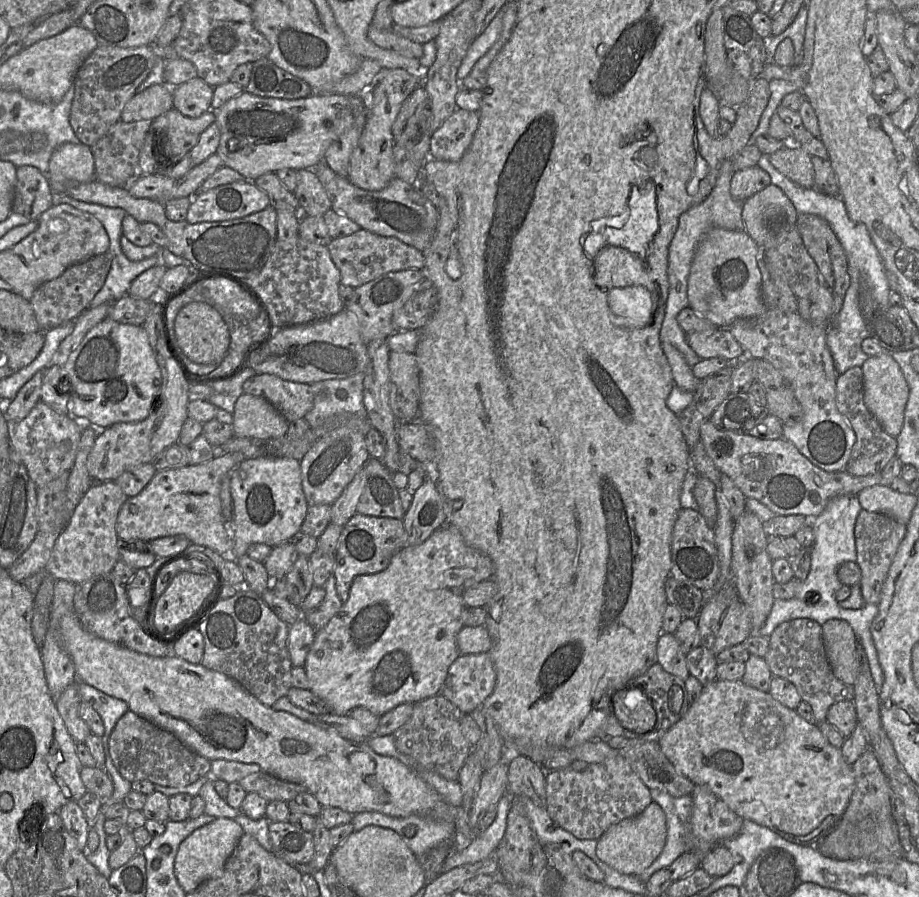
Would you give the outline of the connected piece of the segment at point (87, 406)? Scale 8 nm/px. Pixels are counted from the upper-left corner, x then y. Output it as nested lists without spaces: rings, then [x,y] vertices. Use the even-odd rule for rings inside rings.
[[[106,317],[88,331],[63,369],[72,391],[67,415],[97,429],[145,420],[160,396],[161,371],[142,325],[121,324]]]

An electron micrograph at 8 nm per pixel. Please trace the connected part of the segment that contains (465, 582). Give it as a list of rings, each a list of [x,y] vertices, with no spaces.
[[[444,524],[423,543],[414,546],[405,546],[396,553],[388,567],[375,574],[361,574],[354,578],[347,602],[328,622],[316,633],[315,640],[310,648],[305,662],[309,689],[323,699],[331,709],[331,713],[344,716],[356,707],[364,707],[372,713],[382,716],[384,713],[403,703],[416,703],[434,695],[440,694],[445,682],[448,669],[460,655],[456,636],[463,624],[464,592],[472,585],[490,579],[493,575],[493,563],[484,553],[466,544],[457,528]]]

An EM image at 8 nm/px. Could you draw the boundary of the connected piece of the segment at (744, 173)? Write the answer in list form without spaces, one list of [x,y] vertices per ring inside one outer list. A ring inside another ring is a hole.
[[[756,165],[735,172],[731,179],[730,193],[735,200],[744,202],[770,184],[770,175]]]

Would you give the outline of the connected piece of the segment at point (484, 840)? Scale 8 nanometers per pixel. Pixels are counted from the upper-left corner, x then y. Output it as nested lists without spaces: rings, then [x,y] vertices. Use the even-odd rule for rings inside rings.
[[[505,794],[495,806],[496,817],[493,823],[485,831],[478,833],[469,846],[453,851],[442,864],[440,873],[491,856],[505,834],[511,804],[512,796]]]

